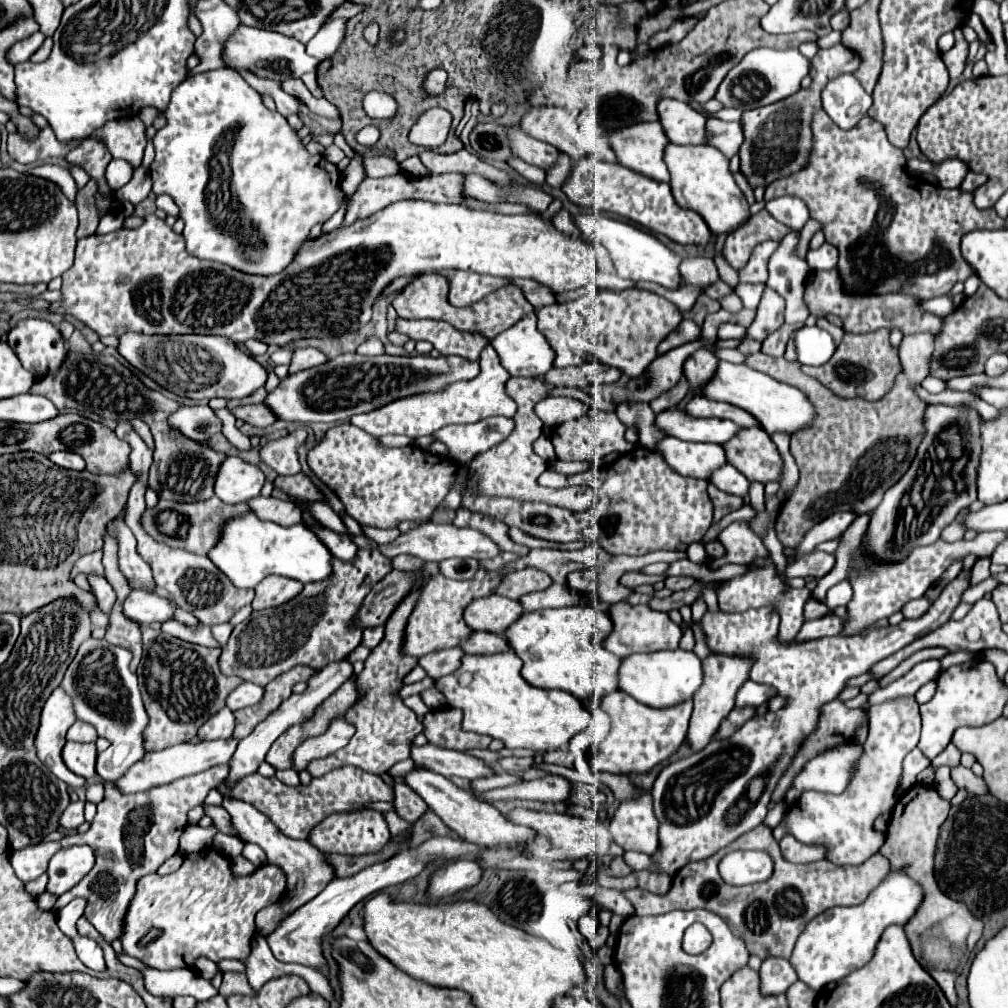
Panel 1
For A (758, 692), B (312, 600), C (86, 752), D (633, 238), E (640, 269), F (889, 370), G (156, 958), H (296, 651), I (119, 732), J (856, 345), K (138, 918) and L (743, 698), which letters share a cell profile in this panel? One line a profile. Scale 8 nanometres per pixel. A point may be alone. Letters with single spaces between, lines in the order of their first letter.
A L
B H
C
D E
F J
G K
I

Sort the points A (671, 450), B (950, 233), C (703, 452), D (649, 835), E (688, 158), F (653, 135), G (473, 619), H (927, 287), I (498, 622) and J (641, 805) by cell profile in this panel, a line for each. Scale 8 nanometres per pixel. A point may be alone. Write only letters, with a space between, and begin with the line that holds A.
A C
B H
D J
E
F
G I

